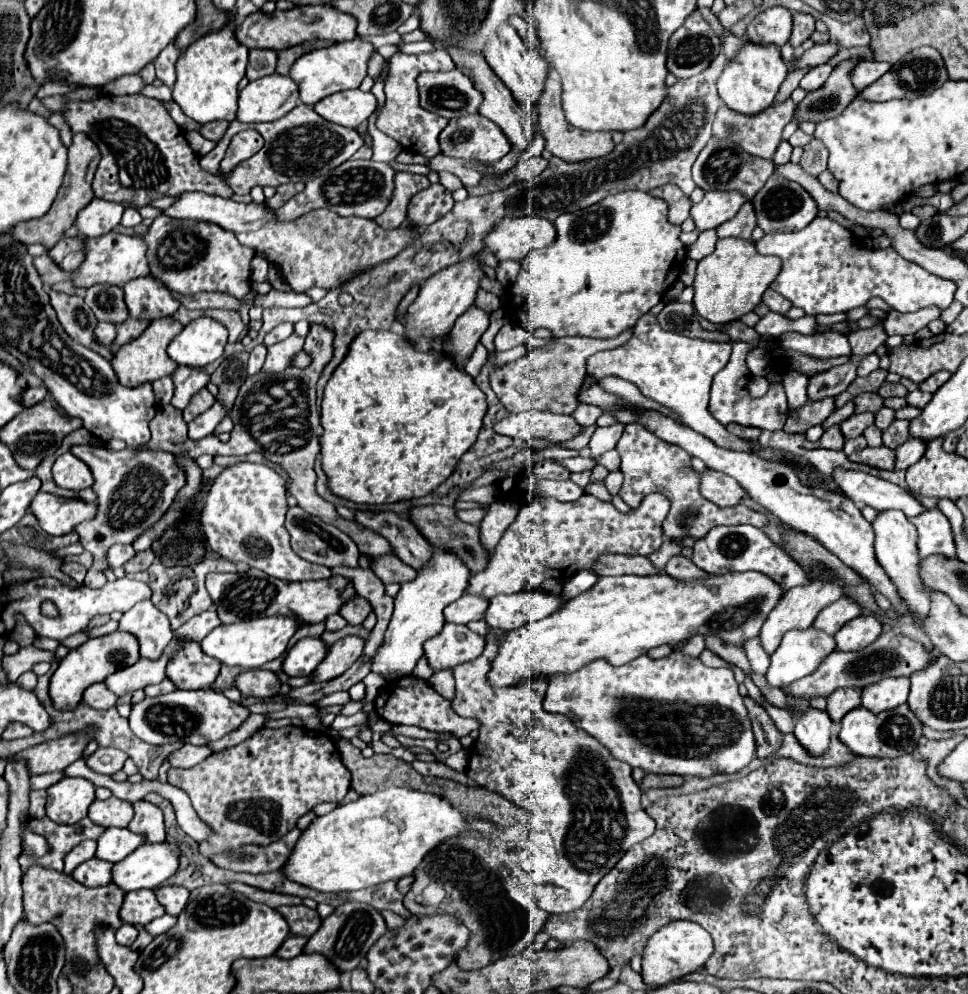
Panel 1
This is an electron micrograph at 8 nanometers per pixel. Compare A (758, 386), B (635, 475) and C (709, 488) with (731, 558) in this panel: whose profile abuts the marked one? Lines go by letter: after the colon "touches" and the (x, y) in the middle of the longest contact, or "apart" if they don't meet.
A: apart
B: touches (729, 525)
C: apart

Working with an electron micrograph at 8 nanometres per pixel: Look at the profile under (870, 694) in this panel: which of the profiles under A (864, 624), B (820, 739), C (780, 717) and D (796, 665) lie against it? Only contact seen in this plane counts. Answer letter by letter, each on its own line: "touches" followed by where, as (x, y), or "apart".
A: apart
B: apart
C: apart
D: apart

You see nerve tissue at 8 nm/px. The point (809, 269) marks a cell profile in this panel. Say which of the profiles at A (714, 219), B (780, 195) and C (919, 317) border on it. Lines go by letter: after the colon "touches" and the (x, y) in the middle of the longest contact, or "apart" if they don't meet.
A: apart
B: touches (795, 230)
C: touches (918, 309)

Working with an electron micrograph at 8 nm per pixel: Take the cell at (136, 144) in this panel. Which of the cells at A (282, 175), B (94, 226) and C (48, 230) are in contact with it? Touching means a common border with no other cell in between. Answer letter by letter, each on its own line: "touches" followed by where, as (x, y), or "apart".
A: touches (238, 163)
B: touches (108, 200)
C: touches (99, 160)

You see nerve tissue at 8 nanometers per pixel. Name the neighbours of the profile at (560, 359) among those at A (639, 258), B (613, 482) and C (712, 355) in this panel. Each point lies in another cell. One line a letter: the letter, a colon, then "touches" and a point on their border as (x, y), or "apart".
A: touches (593, 337)
B: apart
C: touches (604, 350)

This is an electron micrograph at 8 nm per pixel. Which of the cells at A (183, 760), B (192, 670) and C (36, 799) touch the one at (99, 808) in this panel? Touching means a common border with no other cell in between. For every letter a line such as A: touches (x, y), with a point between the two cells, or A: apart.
A: apart
B: apart
C: apart

